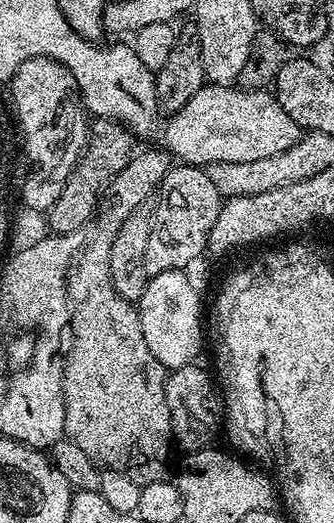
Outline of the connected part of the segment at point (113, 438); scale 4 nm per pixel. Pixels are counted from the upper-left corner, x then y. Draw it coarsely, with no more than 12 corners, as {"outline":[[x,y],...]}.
{"outline":[[164,148],[103,191],[69,270],[65,437],[141,486],[169,474],[165,366],[111,283],[113,234]]}

